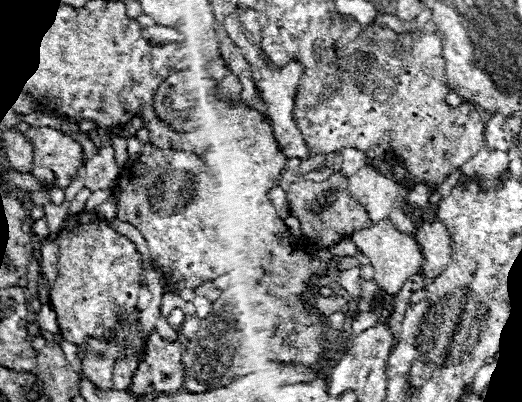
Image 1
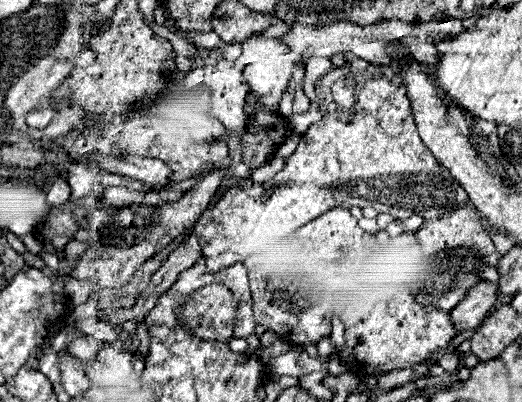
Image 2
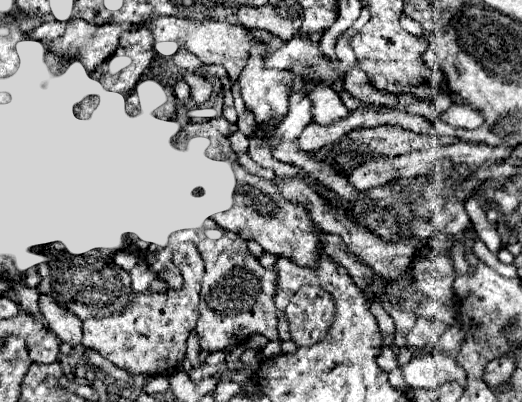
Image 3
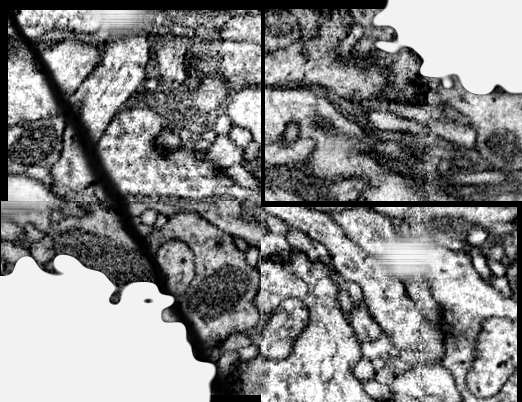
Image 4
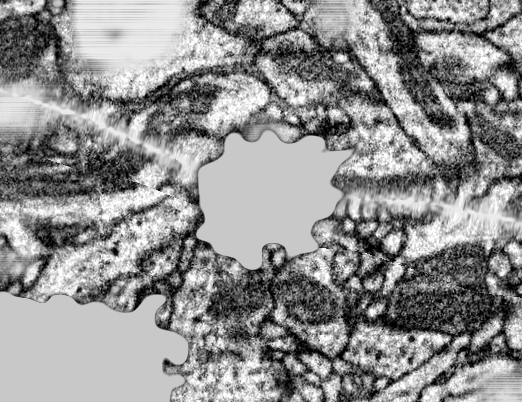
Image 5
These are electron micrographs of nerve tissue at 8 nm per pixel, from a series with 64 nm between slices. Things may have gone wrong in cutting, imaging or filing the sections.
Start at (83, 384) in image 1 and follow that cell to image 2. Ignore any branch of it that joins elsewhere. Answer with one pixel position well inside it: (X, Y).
(514, 267)

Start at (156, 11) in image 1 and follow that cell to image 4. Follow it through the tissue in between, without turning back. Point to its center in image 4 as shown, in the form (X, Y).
(420, 381)

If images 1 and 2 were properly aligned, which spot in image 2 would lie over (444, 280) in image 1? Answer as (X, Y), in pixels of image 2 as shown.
(266, 2)

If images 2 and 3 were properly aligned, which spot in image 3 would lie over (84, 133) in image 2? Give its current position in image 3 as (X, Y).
(429, 130)

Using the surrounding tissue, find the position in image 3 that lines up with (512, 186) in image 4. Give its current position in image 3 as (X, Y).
(516, 174)

